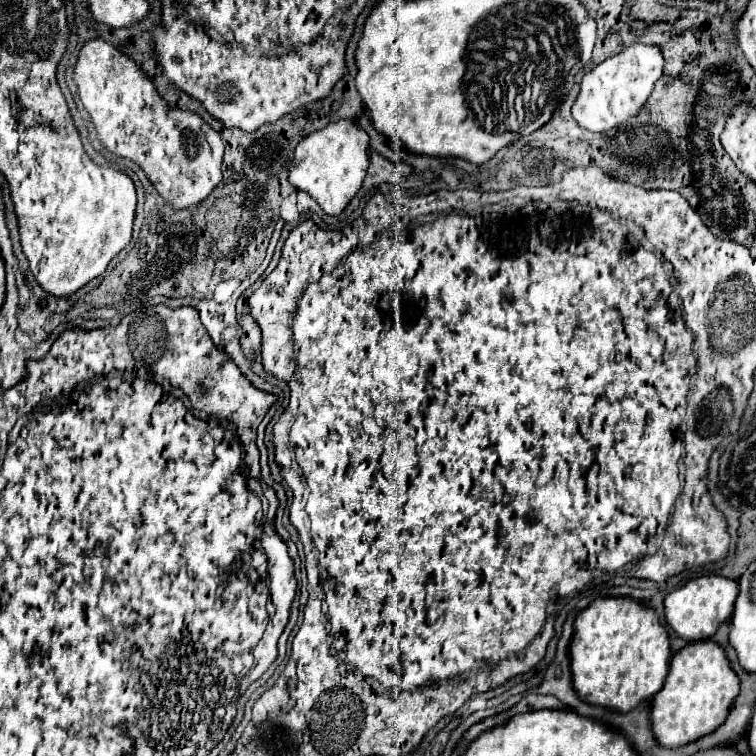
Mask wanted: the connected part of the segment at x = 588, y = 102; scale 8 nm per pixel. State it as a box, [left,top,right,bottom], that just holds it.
[572,45,664,133]

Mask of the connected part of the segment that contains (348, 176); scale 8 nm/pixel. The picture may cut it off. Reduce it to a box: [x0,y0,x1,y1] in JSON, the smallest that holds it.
[288,121,368,215]

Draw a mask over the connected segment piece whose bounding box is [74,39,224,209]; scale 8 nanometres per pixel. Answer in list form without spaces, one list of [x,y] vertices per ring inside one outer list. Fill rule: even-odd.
[[[92,39],[84,45],[76,71],[74,71],[74,81],[78,83],[78,95],[82,105],[90,111],[92,121],[98,129],[98,137],[104,143],[104,147],[118,155],[136,161],[150,181],[154,183],[156,191],[174,207],[184,209],[188,205],[200,203],[206,199],[212,189],[220,183],[222,171],[222,155],[224,155],[224,143],[218,131],[214,131],[208,123],[198,113],[192,111],[182,111],[176,107],[170,107],[156,91],[154,83],[150,77],[122,51],[118,51],[114,45],[102,41],[102,39]]]

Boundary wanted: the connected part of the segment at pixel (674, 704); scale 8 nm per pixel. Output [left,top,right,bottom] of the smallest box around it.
[650,641,740,749]

